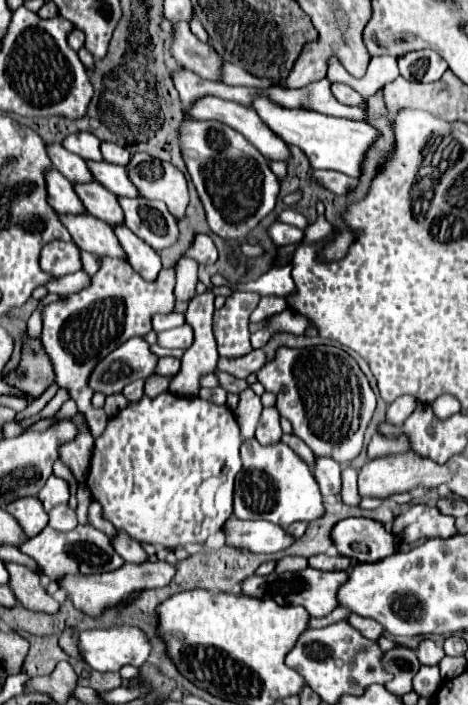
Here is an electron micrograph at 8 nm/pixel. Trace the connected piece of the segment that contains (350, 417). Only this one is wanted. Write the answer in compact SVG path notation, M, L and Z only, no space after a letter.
M332 345L312 349L280 347L276 359L266 363L256 377L266 391L276 395L280 417L292 423L294 435L300 437L316 457L330 457L340 465L350 465L360 453L364 431L376 409L376 395L358 363L346 351Z

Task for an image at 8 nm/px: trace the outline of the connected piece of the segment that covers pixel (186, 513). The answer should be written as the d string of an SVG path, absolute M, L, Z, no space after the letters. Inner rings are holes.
M162 393L156 399L144 395L138 403L130 403L124 411L112 417L102 437L94 441L86 485L92 497L102 503L104 517L112 521L116 529L126 531L140 543L172 549L188 543L204 543L208 535L218 533L232 515L234 477L242 469L240 443L240 427L226 405L214 405L200 397L174 397L172 393ZM210 477L222 481L212 495L200 491Z

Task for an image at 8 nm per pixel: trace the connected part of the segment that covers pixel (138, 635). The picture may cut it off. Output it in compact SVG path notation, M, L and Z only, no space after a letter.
M118 625L108 629L94 629L94 631L80 631L80 649L84 653L86 663L96 671L120 671L124 665L142 667L148 661L152 651L148 635L132 625Z

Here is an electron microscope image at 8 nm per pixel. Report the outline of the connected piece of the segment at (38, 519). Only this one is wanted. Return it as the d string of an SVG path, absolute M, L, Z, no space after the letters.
M22 497L18 501L12 501L10 505L6 505L6 511L18 517L18 523L28 537L38 535L48 525L48 513L44 511L38 497Z

